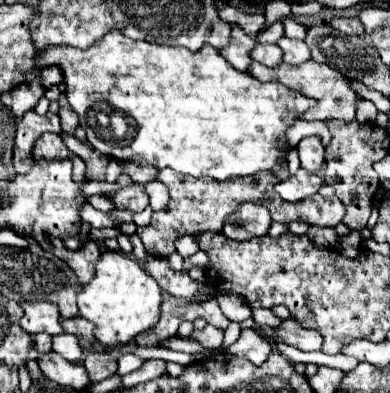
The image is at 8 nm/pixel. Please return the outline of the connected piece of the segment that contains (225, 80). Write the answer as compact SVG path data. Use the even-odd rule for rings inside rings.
M119 30L109 32L87 50L73 46L45 48L35 56L35 66L61 68L65 96L71 108L77 112L79 124L85 128L87 140L95 150L115 160L131 160L139 164L151 164L155 168L169 166L181 174L189 174L195 178L213 172L213 180L217 182L251 176L259 170L271 170L271 172L281 170L279 154L289 150L285 130L293 124L293 118L301 116L307 108L315 106L315 100L295 94L283 88L278 82L261 84L247 72L237 72L211 46L199 52L189 52L187 48L177 46L133 42L125 35L119 34ZM111 108L115 112L127 114L131 118L129 124L111 124L109 118Z

